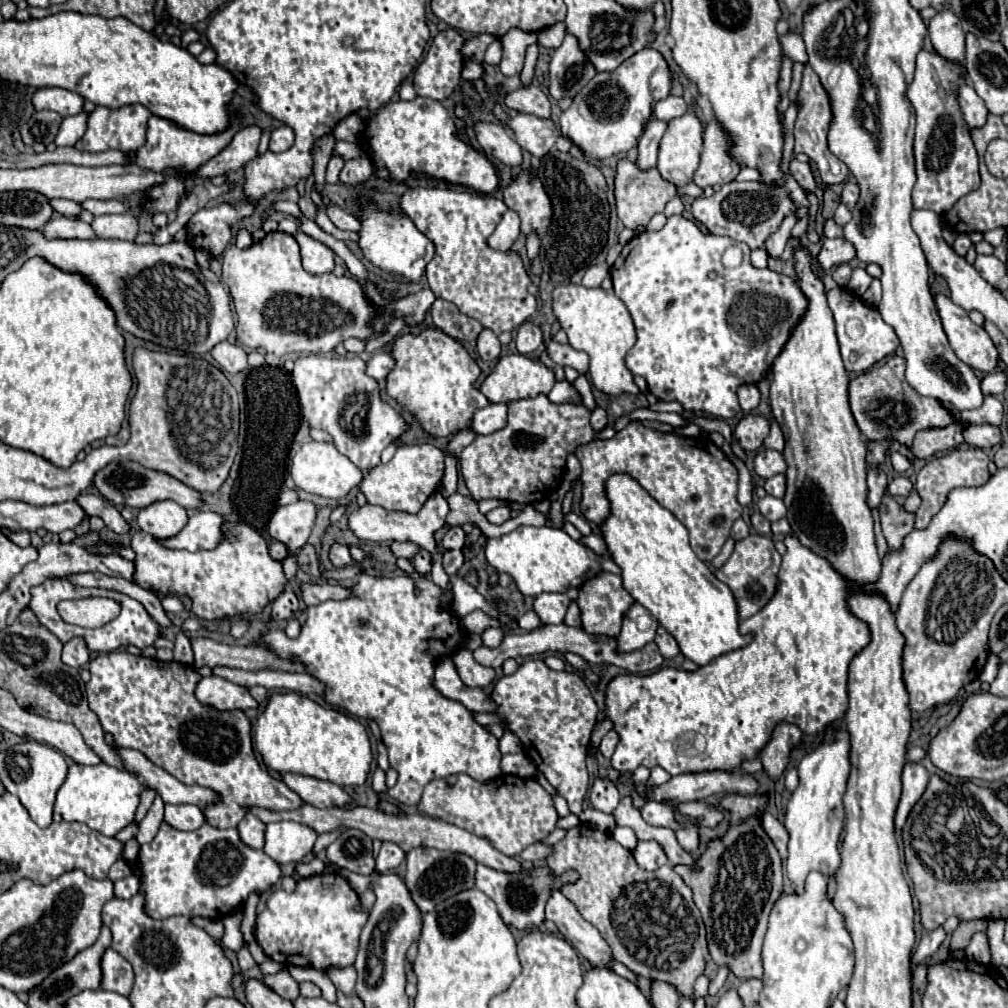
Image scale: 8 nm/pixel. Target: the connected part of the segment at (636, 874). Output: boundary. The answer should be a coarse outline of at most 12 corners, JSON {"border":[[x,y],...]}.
{"border":[[585,825],[551,845],[561,893],[613,957],[693,1001],[705,925],[665,865]]}

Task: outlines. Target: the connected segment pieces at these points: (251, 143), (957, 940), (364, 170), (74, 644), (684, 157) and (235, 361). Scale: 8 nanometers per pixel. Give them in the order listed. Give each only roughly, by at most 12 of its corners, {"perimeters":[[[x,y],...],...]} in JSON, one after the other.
{"perimeters":[[[239,127],[195,177],[241,169],[257,157],[261,127]],[[961,921],[951,949],[966,949],[971,938],[987,929],[987,921]],[[371,159],[345,161],[339,179],[345,185],[367,181],[373,173]],[[83,639],[63,645],[63,661],[79,669],[89,663],[91,653]],[[693,111],[671,119],[657,169],[673,185],[693,181],[703,127]],[[221,341],[211,355],[229,373],[247,369],[241,345]]]}

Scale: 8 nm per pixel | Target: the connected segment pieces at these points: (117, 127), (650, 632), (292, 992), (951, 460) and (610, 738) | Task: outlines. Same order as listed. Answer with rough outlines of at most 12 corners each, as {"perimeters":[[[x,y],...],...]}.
{"perimeters":[[[97,107],[75,149],[135,151],[151,111]],[[633,603],[617,637],[619,653],[637,651],[653,641],[659,625],[637,627],[639,615],[649,615],[641,603]],[[289,971],[263,977],[263,983],[283,999],[295,1001],[299,985]],[[957,447],[933,457],[917,473],[921,507],[915,527],[925,529],[955,487],[989,479],[987,455]],[[609,731],[601,745],[599,751],[603,757],[611,757],[617,743],[619,735],[617,731]]]}

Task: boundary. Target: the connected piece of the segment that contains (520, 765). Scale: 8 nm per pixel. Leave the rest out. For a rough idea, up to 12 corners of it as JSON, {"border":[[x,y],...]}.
{"border":[[523,753],[503,755],[501,771],[533,777],[535,765]]}

